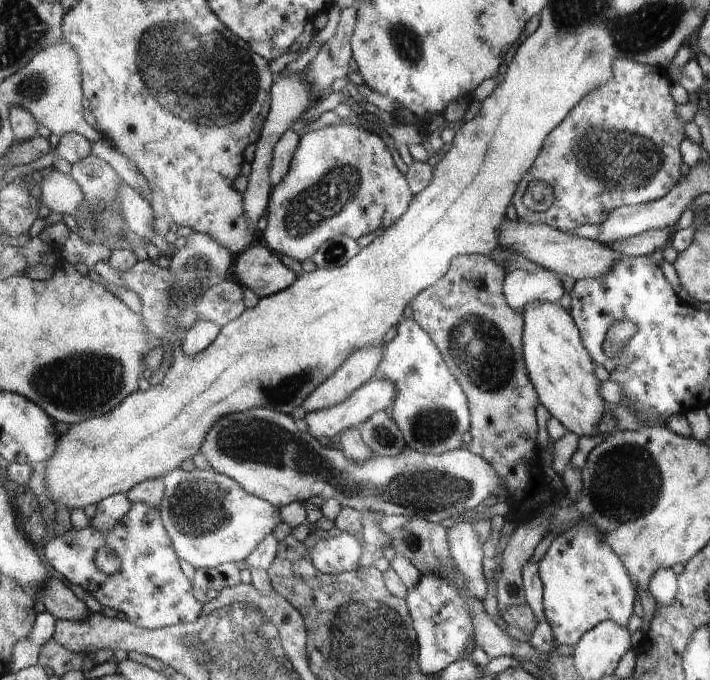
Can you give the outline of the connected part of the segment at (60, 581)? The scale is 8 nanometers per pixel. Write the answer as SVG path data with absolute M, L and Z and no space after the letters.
M50 574L46 586L37 596L44 602L47 611L52 612L59 620L86 620L92 614L88 604L74 594L64 578Z

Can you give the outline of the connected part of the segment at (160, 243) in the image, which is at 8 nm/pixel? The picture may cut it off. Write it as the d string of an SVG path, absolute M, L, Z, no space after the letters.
M126 183L121 186L119 200L130 231L140 237L148 238L159 248L162 255L170 256L173 247L166 238L155 232L153 226L155 211L151 202L138 190L134 190L130 184Z

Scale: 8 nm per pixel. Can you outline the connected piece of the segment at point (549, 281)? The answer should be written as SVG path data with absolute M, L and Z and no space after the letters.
M544 268L533 271L510 270L506 272L504 292L506 303L520 312L530 302L559 302L566 292L564 279Z

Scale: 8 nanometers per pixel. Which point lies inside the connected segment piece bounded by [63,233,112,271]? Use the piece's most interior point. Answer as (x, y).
(76, 252)

